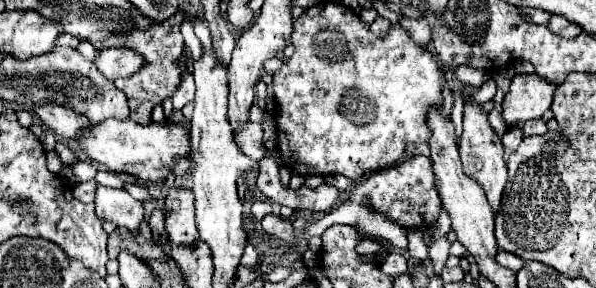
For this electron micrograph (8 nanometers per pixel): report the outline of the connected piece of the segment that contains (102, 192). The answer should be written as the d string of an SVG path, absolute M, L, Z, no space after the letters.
M97 185L95 213L101 221L111 221L117 227L127 227L131 231L137 231L139 223L143 221L143 203L133 199L123 189Z

